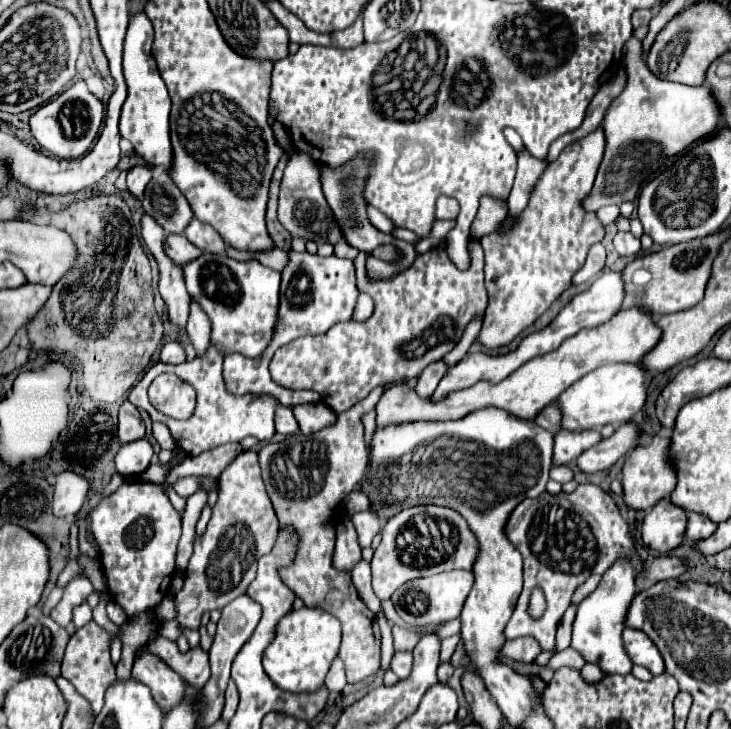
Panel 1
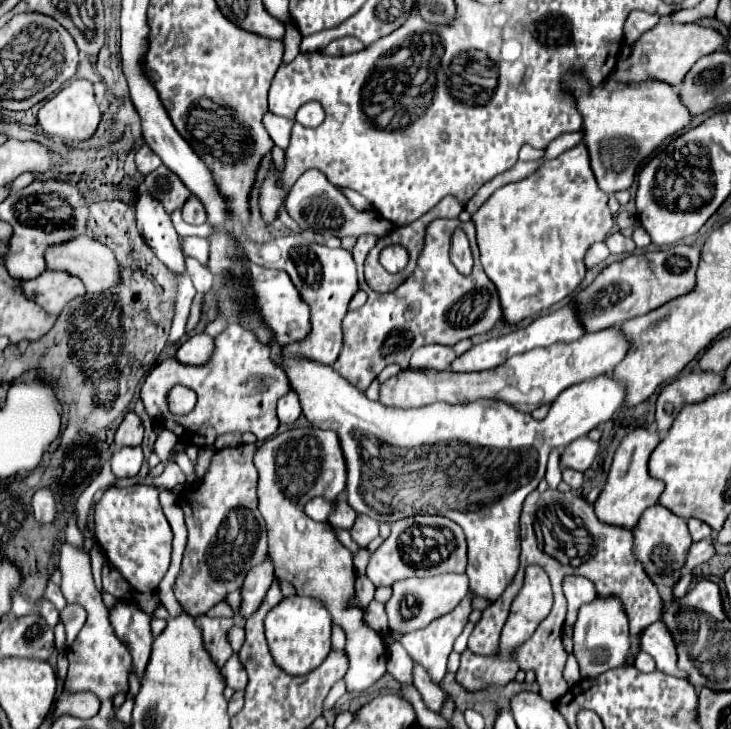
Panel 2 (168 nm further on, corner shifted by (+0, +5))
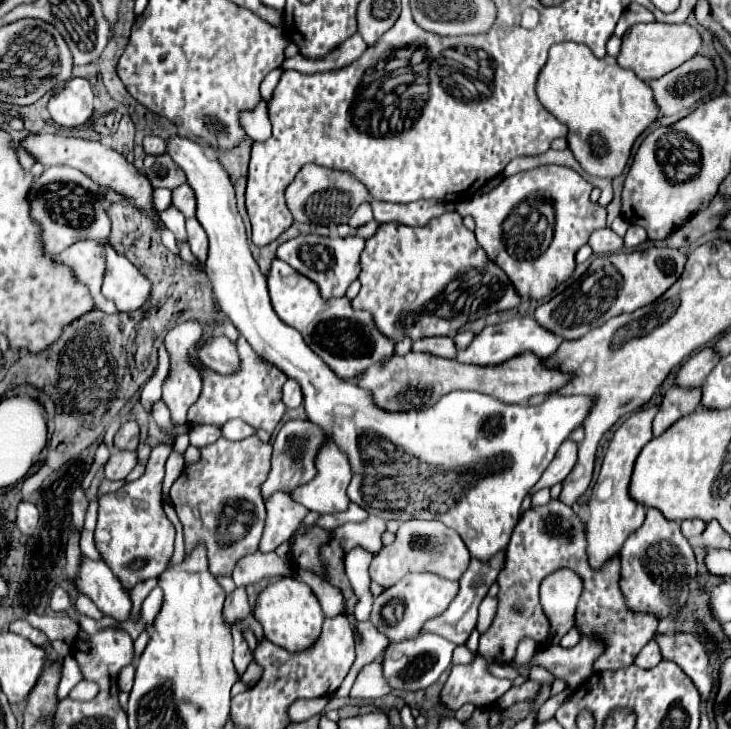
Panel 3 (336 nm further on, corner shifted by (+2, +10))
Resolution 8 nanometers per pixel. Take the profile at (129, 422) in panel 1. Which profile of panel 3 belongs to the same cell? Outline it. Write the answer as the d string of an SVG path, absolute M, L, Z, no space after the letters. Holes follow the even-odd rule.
M129 420L115 434L115 448L117 450L137 450L137 444L139 444L139 426L137 422Z

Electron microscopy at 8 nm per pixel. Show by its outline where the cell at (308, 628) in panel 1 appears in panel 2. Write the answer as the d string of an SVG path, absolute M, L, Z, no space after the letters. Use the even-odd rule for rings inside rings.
M285 597L265 617L265 637L275 665L289 675L305 675L317 669L331 651L331 615L321 601L313 597Z

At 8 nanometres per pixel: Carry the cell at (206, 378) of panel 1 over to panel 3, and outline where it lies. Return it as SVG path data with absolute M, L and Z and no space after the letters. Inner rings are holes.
M243 336L237 340L237 350L241 356L239 372L221 376L209 368L201 370L203 390L197 404L189 408L189 426L197 426L197 424L223 426L227 420L241 418L253 428L261 428L271 434L285 412L285 404L281 400L281 388L287 382L287 376L279 368L273 368L273 364L269 364L267 360L261 360L261 356L253 352L251 344Z

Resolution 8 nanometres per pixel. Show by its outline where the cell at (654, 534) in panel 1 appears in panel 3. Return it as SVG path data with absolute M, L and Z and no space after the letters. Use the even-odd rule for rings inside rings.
M649 508L643 526L633 532L623 544L621 552L621 592L625 596L625 606L637 612L653 614L655 618L665 618L673 610L685 606L689 598L689 580L697 576L695 554L687 538L681 534L677 522L669 522L659 510Z

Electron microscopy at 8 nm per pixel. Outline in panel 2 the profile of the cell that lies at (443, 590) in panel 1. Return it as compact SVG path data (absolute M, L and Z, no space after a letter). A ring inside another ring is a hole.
M443 573L443 575L425 577L425 579L413 577L413 579L397 581L393 585L393 597L385 605L387 615L389 615L389 629L401 631L401 633L411 633L411 631L423 629L433 619L455 609L467 593L469 593L469 589L467 589L467 575L465 573Z

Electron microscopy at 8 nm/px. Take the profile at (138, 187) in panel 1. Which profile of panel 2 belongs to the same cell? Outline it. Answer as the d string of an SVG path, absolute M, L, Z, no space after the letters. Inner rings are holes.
M143 145L143 147L137 151L137 155L135 155L135 163L137 163L137 171L139 171L143 177L147 177L147 173L155 171L155 169L161 165L161 159L159 159L147 145Z

